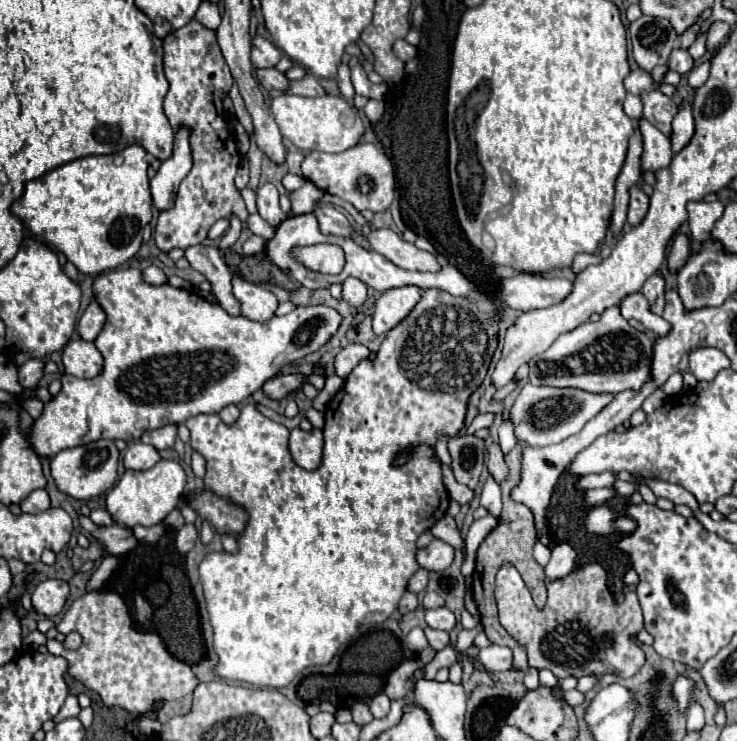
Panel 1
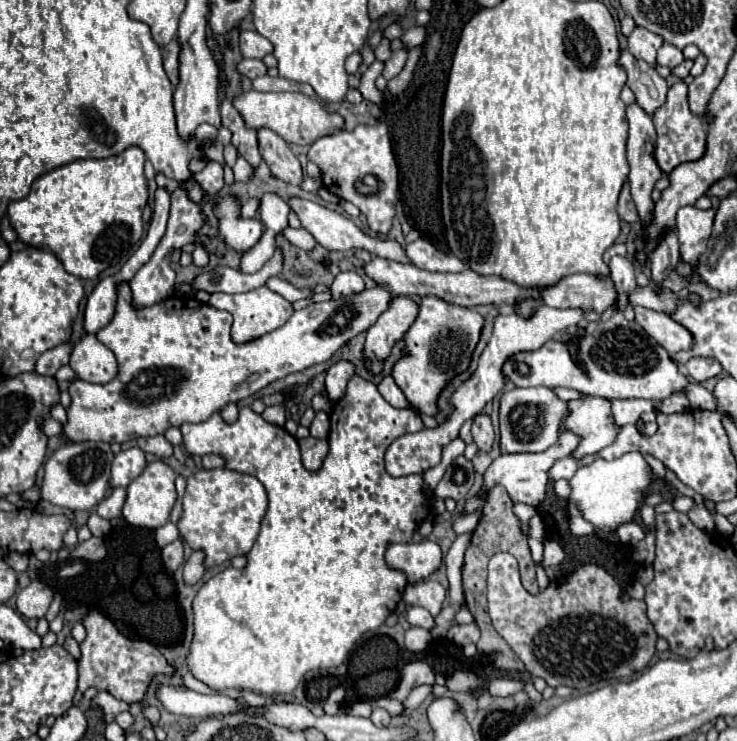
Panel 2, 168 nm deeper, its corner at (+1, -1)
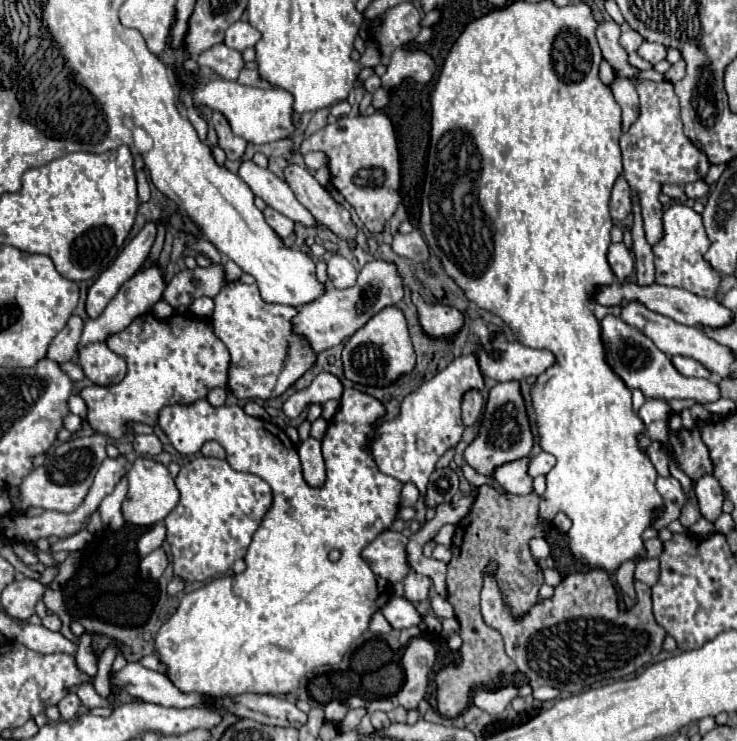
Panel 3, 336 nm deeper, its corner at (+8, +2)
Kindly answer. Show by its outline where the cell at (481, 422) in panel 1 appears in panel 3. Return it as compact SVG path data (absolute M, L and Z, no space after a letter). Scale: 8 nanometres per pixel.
M404 484L402 494L400 494L400 506L414 506L418 496L420 496L420 492L414 484Z

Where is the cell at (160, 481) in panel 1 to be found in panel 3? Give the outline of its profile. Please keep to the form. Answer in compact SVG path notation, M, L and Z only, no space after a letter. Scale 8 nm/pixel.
M136 458L130 472L128 472L130 488L128 496L122 502L122 514L126 522L136 524L136 526L154 526L162 522L178 504L178 488L174 486L174 478L170 476L168 468L154 462L152 458Z

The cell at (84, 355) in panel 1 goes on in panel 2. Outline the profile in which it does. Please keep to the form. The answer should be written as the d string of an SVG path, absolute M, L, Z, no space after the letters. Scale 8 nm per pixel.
M85 335L79 343L75 343L69 365L79 379L89 383L107 383L117 375L115 355L99 343L95 335Z

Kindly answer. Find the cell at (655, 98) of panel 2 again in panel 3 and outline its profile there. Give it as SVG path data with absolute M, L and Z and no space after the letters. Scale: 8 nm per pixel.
M600 20L598 28L596 28L596 38L598 38L598 44L600 44L604 60L610 62L612 68L620 72L620 76L632 78L638 70L628 64L628 54L618 44L620 30L622 28L614 20Z

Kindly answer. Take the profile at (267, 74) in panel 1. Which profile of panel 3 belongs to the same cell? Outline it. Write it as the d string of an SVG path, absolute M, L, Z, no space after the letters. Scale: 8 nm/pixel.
M216 44L210 50L202 52L198 56L198 64L208 66L216 76L224 80L236 80L240 68L244 68L242 54L234 48L228 48L226 44Z

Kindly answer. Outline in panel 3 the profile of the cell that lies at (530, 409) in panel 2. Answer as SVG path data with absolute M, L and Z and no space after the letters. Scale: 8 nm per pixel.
M510 380L510 382L496 384L490 390L486 412L482 414L478 434L468 444L468 448L464 450L464 460L478 474L492 476L494 468L498 468L498 466L502 466L506 462L526 458L530 454L532 446L534 446L534 440L532 440L532 432L530 432L530 424L528 424L528 416L526 416L526 408L524 408L524 400L522 400L518 382Z

